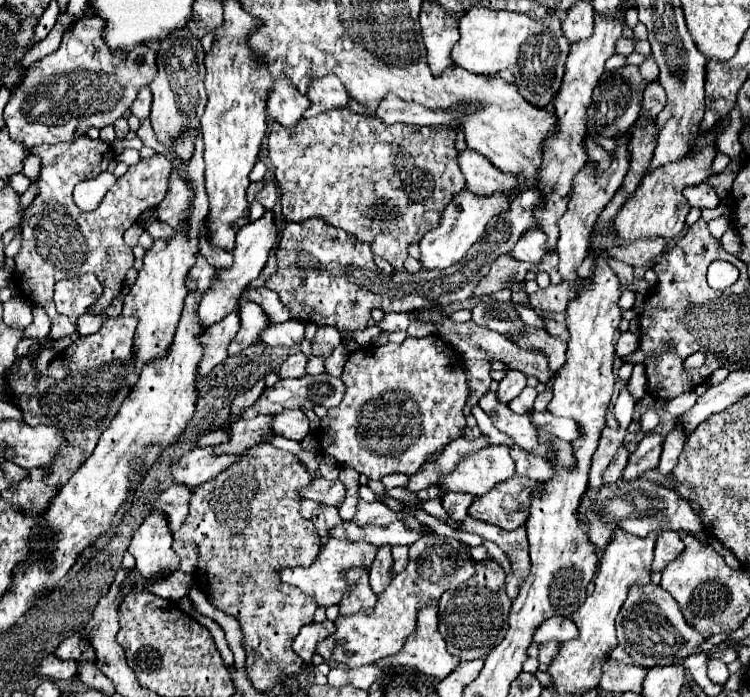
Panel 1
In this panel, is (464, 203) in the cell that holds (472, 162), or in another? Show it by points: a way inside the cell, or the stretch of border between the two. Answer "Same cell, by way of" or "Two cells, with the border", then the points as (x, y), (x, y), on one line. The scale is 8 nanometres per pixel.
Two cells, with the border (466, 189), (469, 192), (472, 192), (472, 195), (480, 197), (492, 196), (498, 193), (503, 193), (504, 195), (508, 195), (510, 197)

